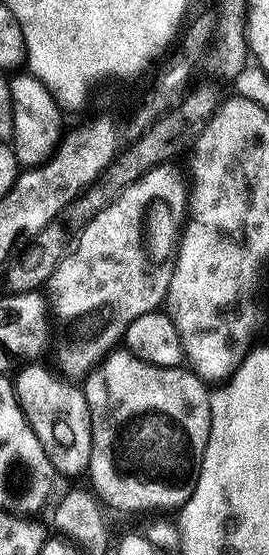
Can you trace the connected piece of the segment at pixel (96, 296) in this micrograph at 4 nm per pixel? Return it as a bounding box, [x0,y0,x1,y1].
[45,165,188,380]

